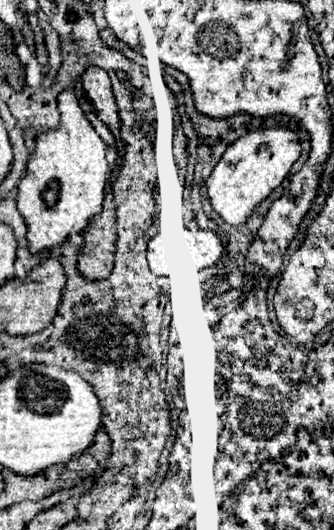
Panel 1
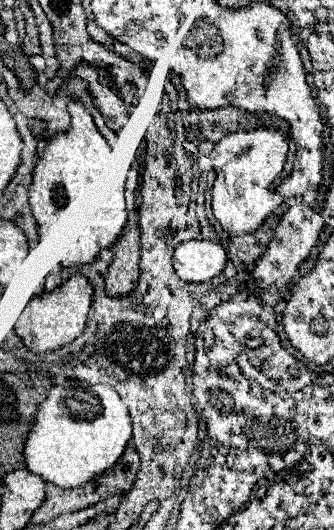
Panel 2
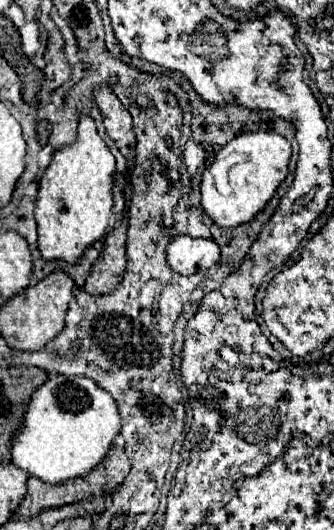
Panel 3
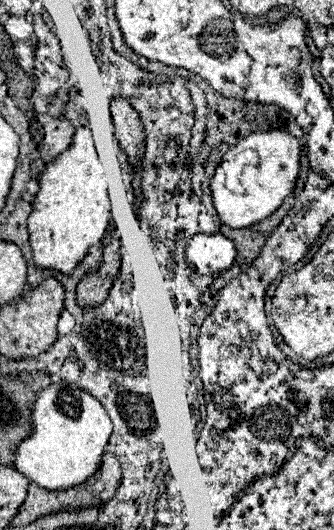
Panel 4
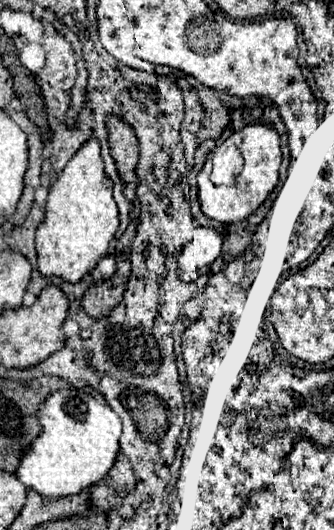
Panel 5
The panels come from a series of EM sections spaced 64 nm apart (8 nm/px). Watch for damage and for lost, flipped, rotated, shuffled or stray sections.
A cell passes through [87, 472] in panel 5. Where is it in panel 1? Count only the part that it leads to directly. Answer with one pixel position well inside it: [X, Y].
[39, 418]

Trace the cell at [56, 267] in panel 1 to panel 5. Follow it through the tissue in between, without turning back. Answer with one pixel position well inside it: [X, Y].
[22, 337]

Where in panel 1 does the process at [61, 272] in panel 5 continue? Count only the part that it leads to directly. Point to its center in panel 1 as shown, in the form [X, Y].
[65, 184]

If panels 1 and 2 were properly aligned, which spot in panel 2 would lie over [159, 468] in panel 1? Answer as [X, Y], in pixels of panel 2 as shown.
[182, 476]

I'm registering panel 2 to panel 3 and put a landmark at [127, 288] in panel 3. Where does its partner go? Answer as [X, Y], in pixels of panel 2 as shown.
[144, 298]

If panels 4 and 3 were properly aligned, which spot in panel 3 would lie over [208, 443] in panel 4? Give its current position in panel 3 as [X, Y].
[198, 446]

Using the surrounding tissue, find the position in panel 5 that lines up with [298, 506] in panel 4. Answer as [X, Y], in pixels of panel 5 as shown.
[293, 504]

